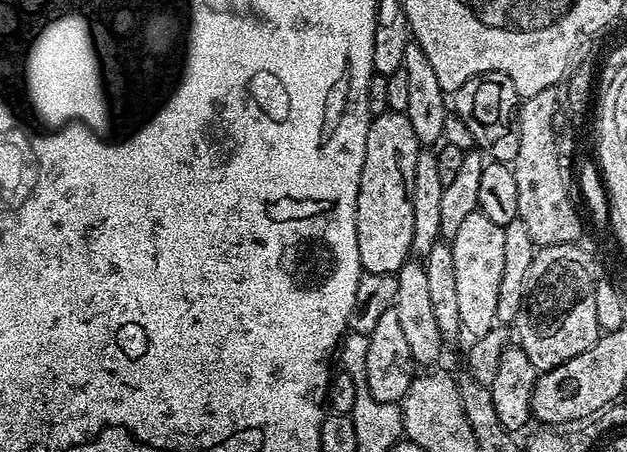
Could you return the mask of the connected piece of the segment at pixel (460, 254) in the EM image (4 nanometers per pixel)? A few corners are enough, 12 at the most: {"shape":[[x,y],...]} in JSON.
{"shape":[[488,215],[449,242],[460,323],[471,338],[497,325],[504,231]]}

